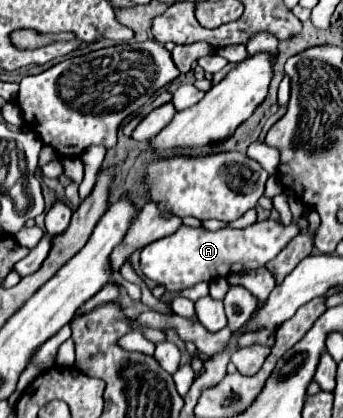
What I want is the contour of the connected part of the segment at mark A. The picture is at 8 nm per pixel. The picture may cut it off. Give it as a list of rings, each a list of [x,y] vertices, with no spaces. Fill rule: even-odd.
[[[277,221],[253,223],[245,229],[219,229],[205,231],[203,227],[179,227],[177,233],[153,241],[141,251],[141,273],[157,285],[163,285],[167,291],[181,291],[193,287],[199,281],[213,281],[217,277],[227,277],[243,269],[263,267],[265,261],[277,257],[277,253],[301,231],[297,223],[285,227]]]

